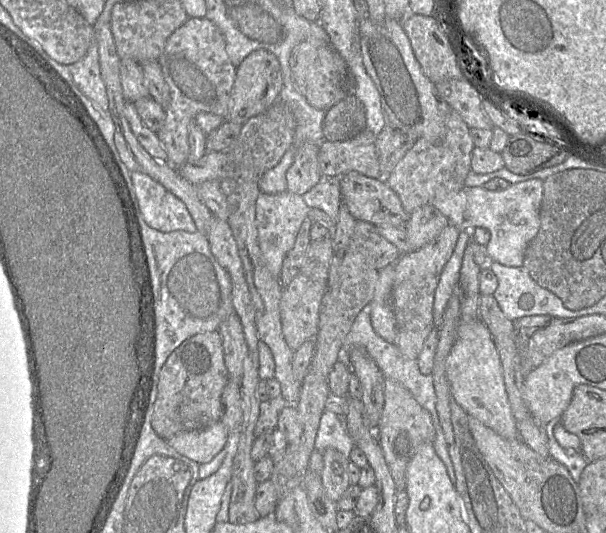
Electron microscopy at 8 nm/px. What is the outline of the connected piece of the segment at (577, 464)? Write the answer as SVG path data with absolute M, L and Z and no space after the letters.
M561 417L555 418L545 424L545 432L548 438L549 455L563 464L570 472L572 478L579 485L579 481L588 460L581 451L563 447L555 437L555 428L561 424Z

